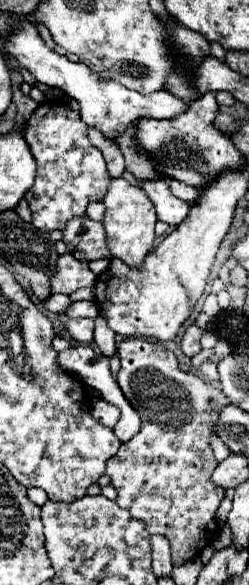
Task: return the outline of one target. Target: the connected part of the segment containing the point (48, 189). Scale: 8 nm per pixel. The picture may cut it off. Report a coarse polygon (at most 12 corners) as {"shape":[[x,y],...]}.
{"shape":[[60,100],[26,122],[34,226],[62,230],[111,176]]}

